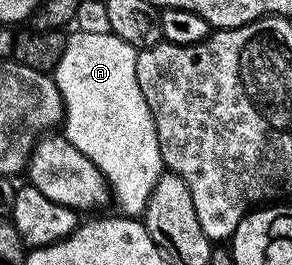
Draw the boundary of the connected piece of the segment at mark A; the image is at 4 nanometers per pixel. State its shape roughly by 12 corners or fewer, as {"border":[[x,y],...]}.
{"border":[[68,36],[67,140],[143,217],[166,172],[136,49]]}

